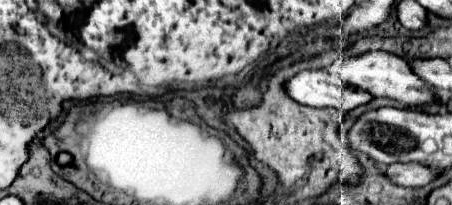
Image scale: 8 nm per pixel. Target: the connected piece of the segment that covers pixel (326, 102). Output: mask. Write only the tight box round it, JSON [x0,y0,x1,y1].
[285,70,373,114]

